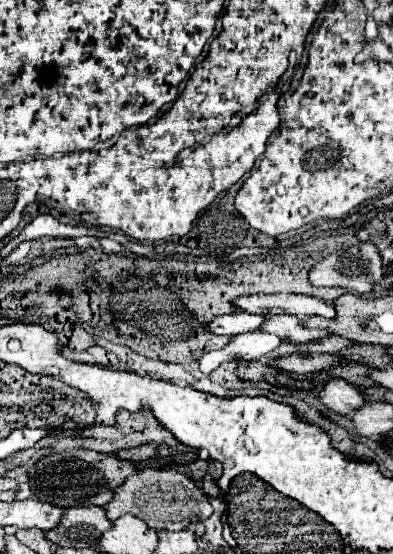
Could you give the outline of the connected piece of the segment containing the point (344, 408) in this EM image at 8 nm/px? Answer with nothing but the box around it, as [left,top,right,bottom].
[320,379,366,415]

